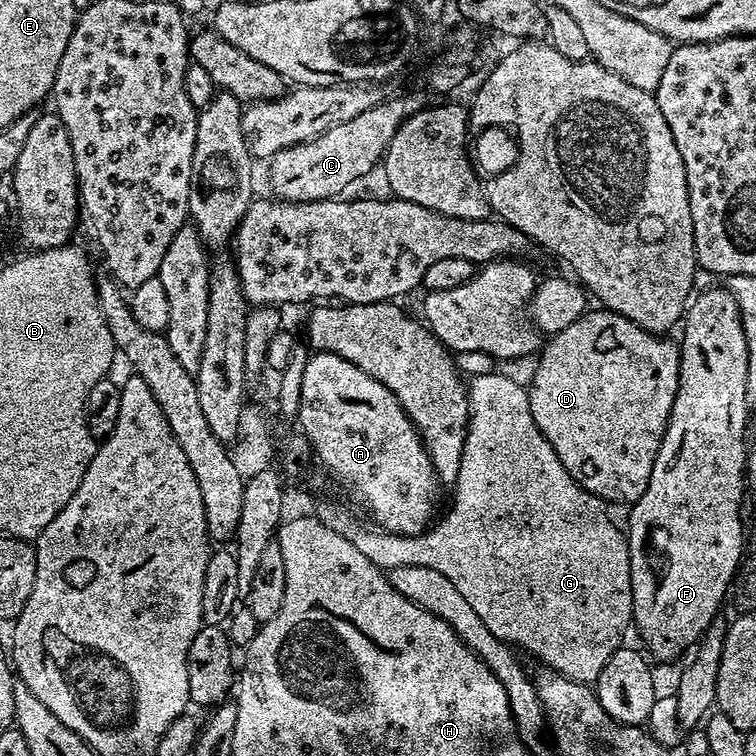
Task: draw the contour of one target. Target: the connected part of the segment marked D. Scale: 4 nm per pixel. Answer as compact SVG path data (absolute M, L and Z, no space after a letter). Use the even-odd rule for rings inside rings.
M588 310L543 345L528 388L530 414L578 484L605 502L631 506L646 490L678 394L680 345L639 328L622 314Z

